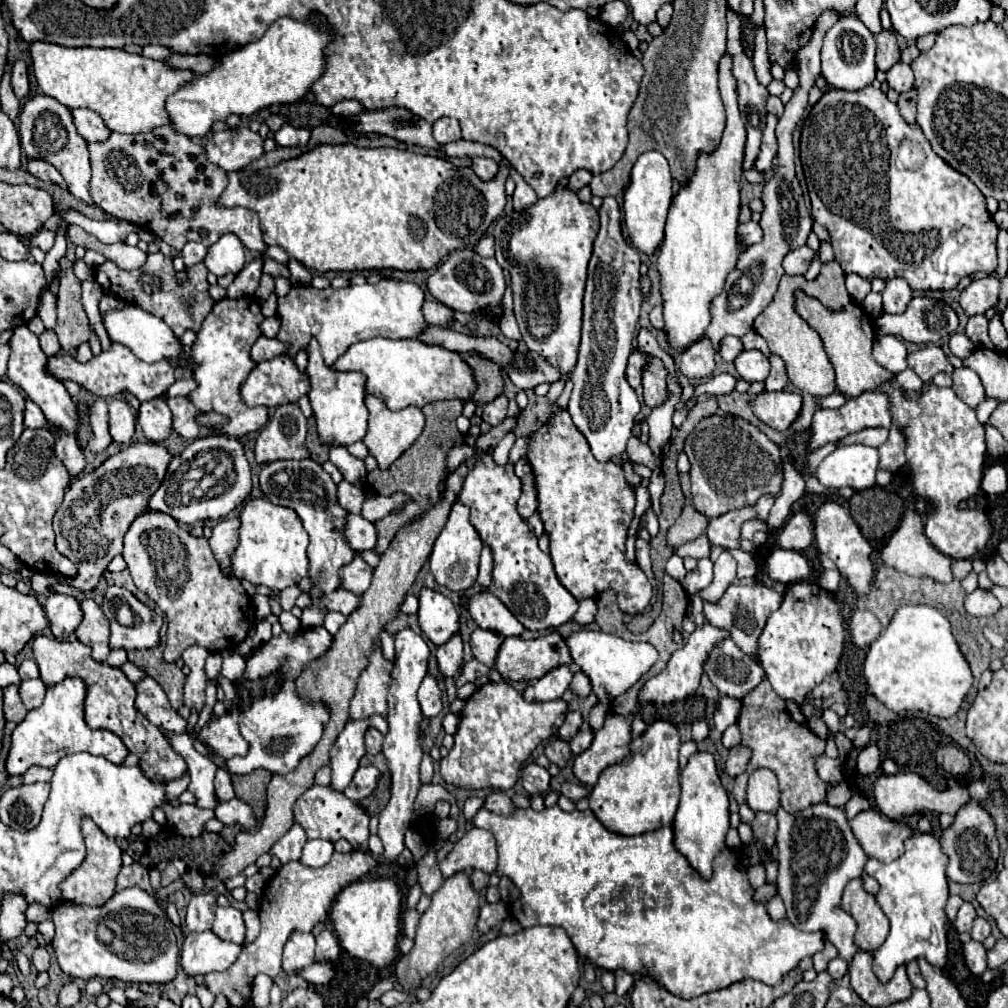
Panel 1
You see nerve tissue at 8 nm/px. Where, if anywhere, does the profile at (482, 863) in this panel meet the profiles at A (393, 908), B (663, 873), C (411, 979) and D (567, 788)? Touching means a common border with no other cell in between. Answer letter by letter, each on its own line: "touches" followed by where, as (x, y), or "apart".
A: apart
B: touches (495, 842)
C: touches (457, 872)
D: apart

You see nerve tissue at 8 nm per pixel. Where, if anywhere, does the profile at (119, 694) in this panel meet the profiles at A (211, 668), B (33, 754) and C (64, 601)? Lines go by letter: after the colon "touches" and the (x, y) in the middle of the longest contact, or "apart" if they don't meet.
A: apart
B: touches (83, 710)
C: touches (58, 639)

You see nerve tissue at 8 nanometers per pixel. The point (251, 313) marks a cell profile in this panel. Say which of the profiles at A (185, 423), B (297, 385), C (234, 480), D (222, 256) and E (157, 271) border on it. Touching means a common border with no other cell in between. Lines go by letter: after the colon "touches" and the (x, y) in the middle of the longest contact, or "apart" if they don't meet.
A: touches (192, 404)
B: touches (240, 395)
C: touches (226, 435)
D: apart
E: touches (205, 316)

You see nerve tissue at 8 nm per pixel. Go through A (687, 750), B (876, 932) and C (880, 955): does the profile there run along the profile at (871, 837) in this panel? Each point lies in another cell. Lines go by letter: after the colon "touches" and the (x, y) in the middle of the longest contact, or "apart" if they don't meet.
A: apart
B: apart
C: touches (886, 862)

